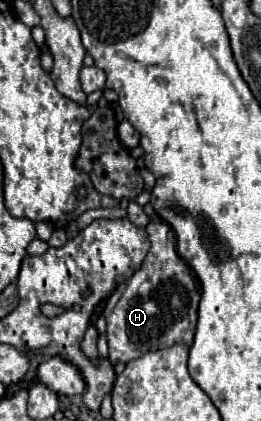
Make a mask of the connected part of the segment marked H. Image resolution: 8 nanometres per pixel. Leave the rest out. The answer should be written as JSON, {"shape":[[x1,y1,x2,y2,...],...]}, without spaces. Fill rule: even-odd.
{"shape":[[149,222,145,228,151,240,151,250,141,268,107,300,103,316,107,320,109,358,113,364,131,362,147,352,171,348,175,344,193,344,197,310,199,310,199,284,193,270,177,254,177,238,167,222],[175,238,175,244,173,244]]}

